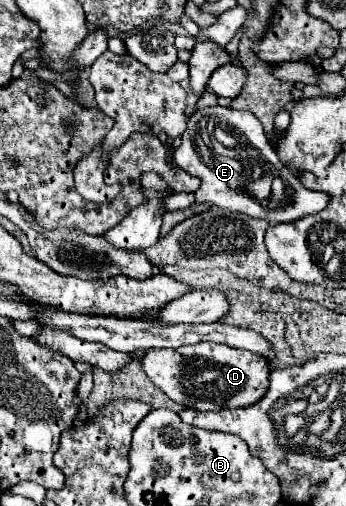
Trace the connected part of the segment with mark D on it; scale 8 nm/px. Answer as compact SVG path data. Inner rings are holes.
M197 343L197 345L185 345L179 349L147 349L141 357L141 365L145 375L151 379L155 387L161 387L161 391L173 399L175 403L195 409L195 411L221 411L221 409L237 409L237 407L251 407L269 389L269 363L251 351L245 349L233 349L223 343Z

